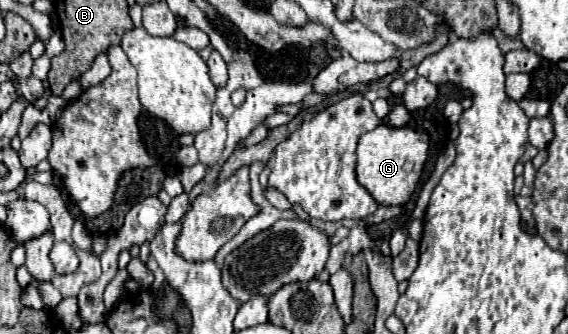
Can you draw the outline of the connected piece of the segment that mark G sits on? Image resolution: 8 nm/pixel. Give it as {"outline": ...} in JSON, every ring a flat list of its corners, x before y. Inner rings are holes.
{"outline":[[377,126,365,132,357,144,357,180,381,206,401,206,417,189,429,154,429,136,411,128]]}

